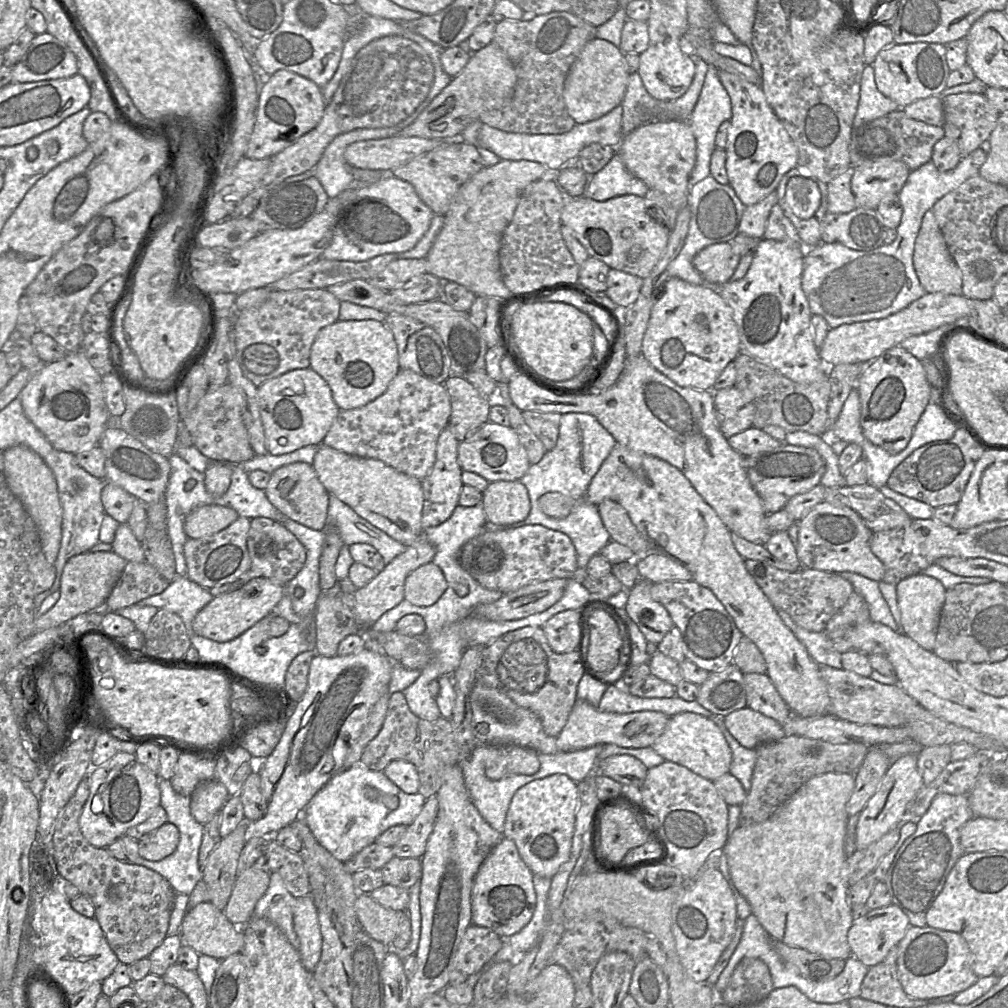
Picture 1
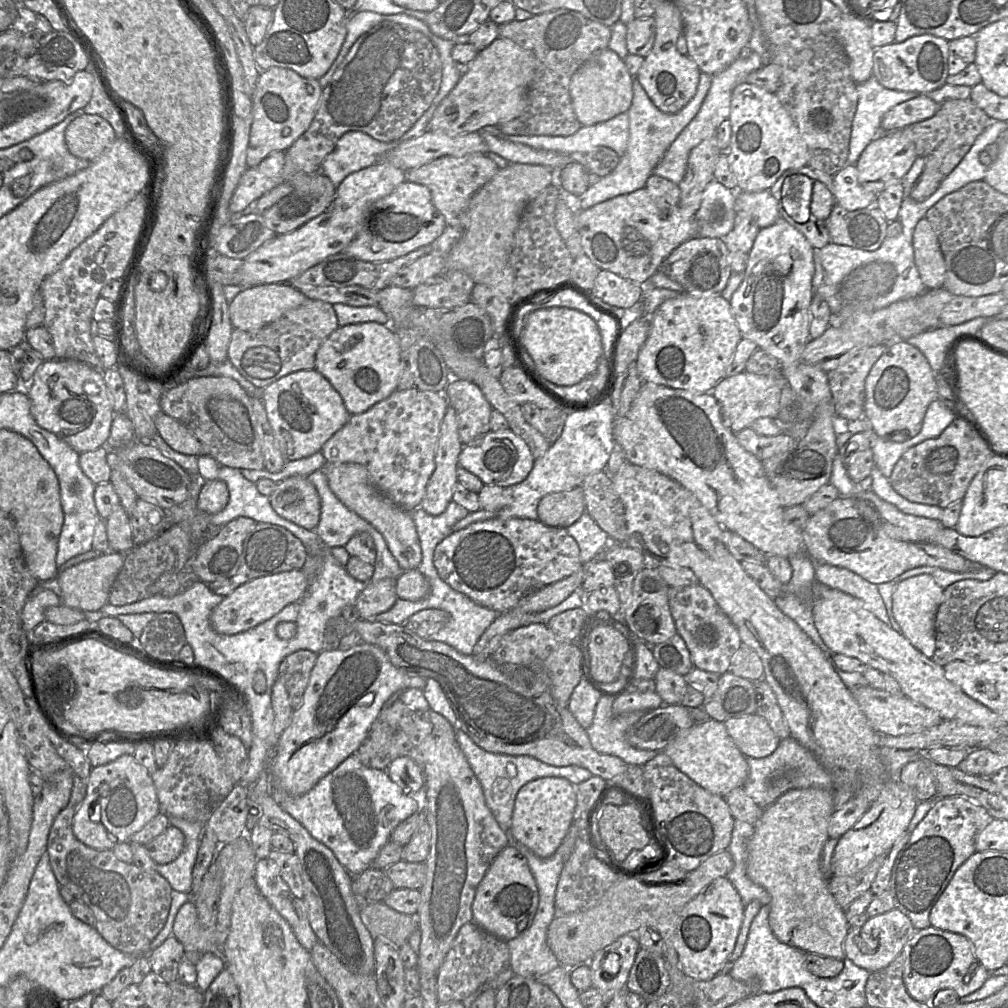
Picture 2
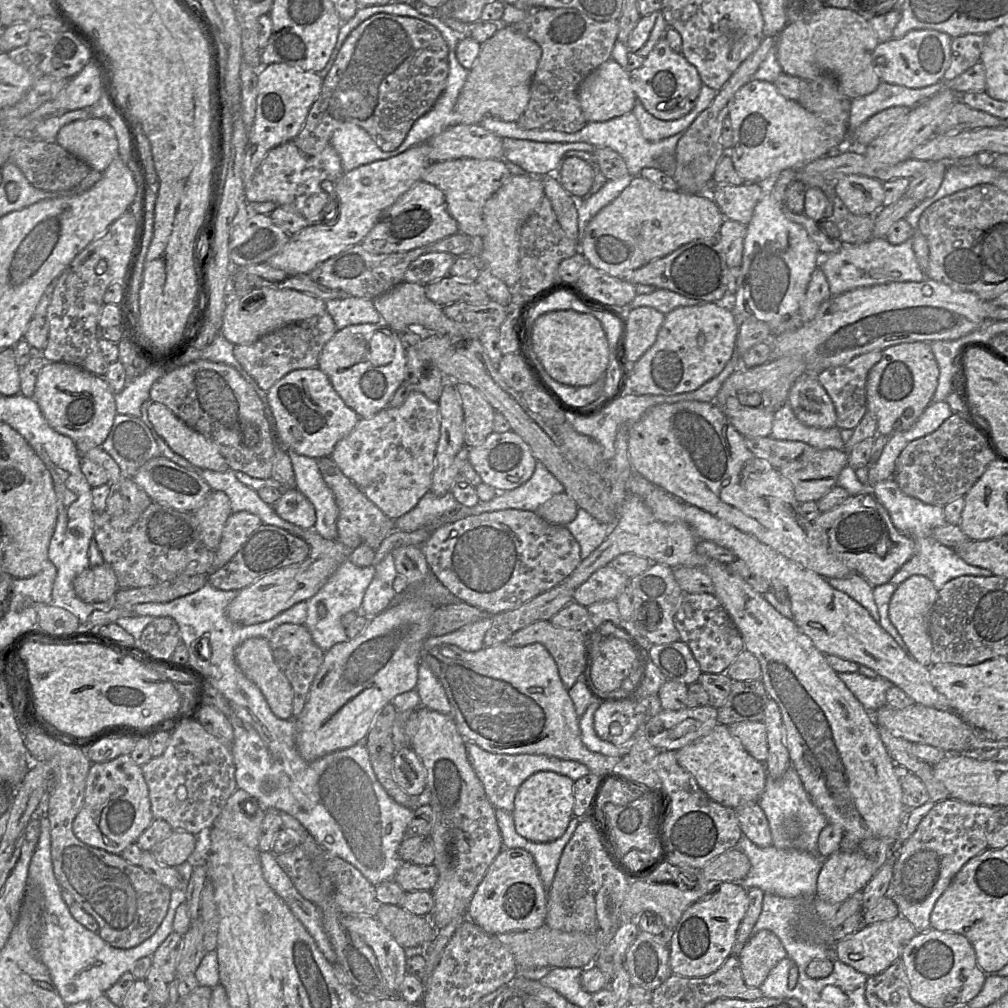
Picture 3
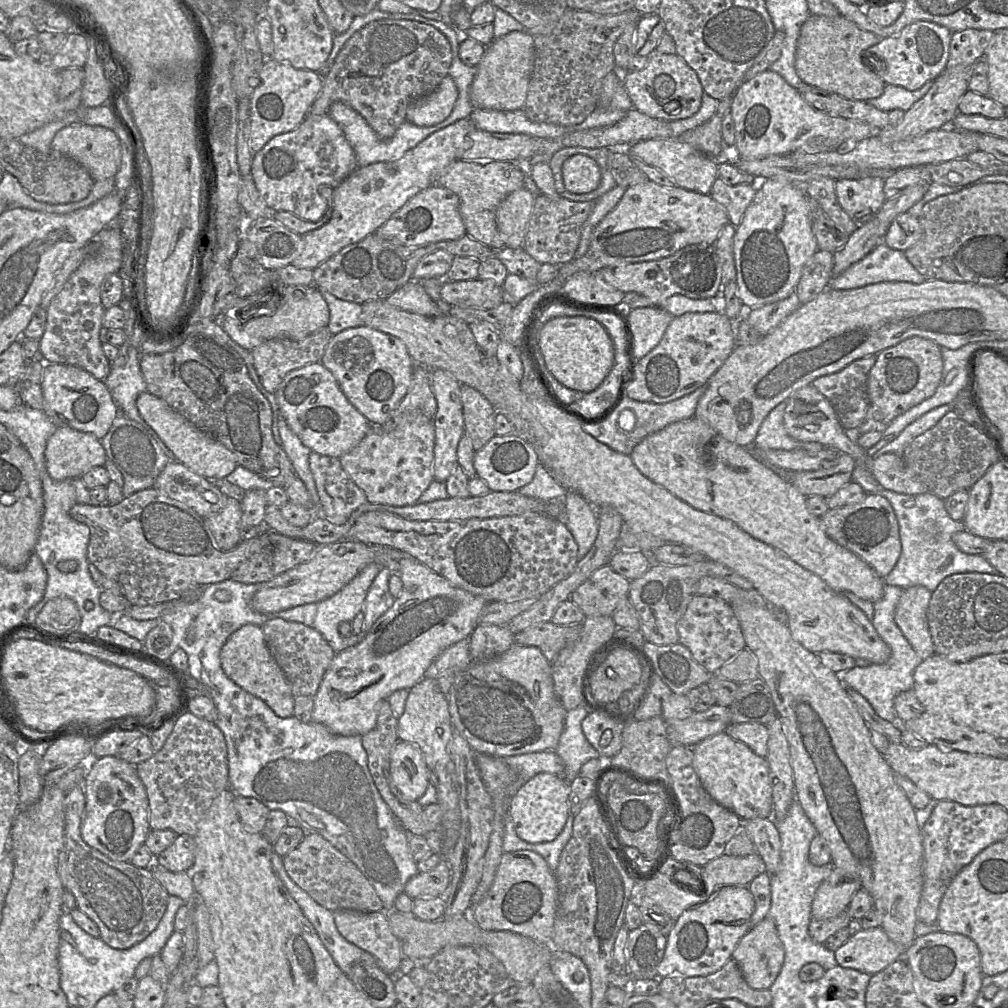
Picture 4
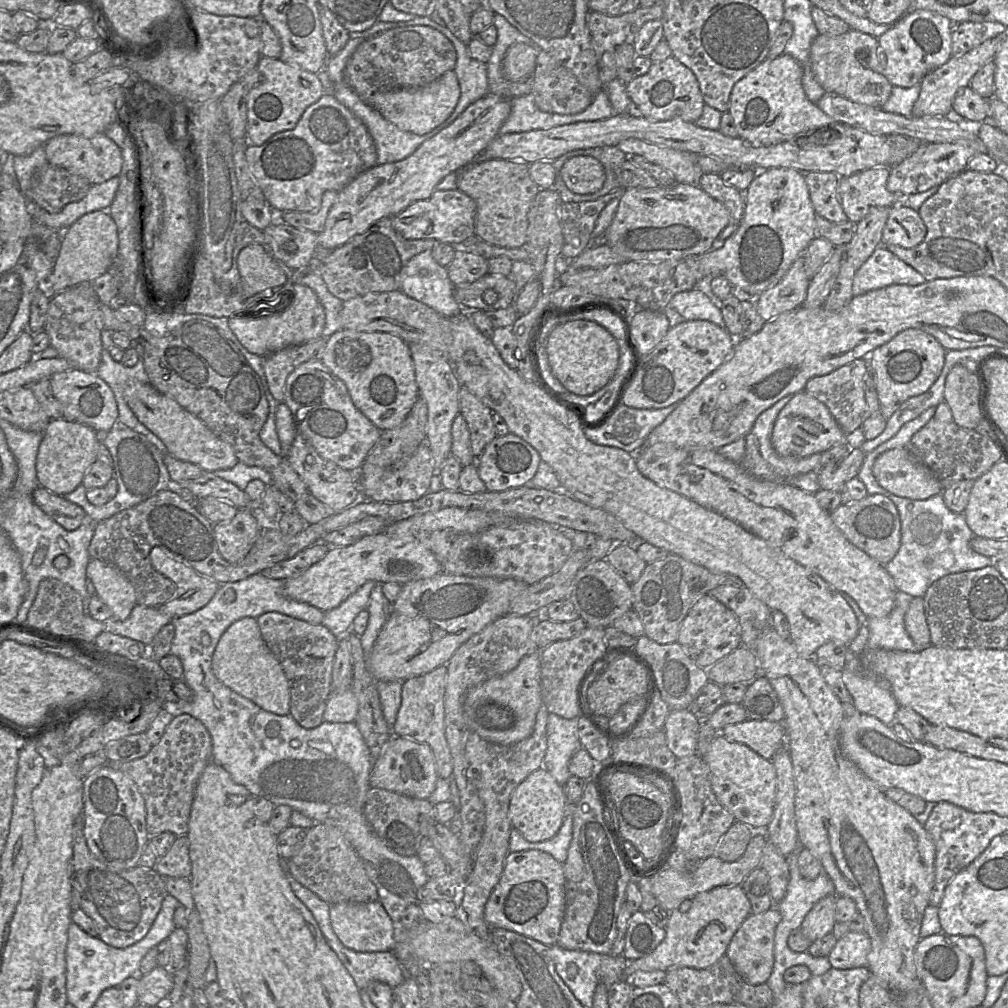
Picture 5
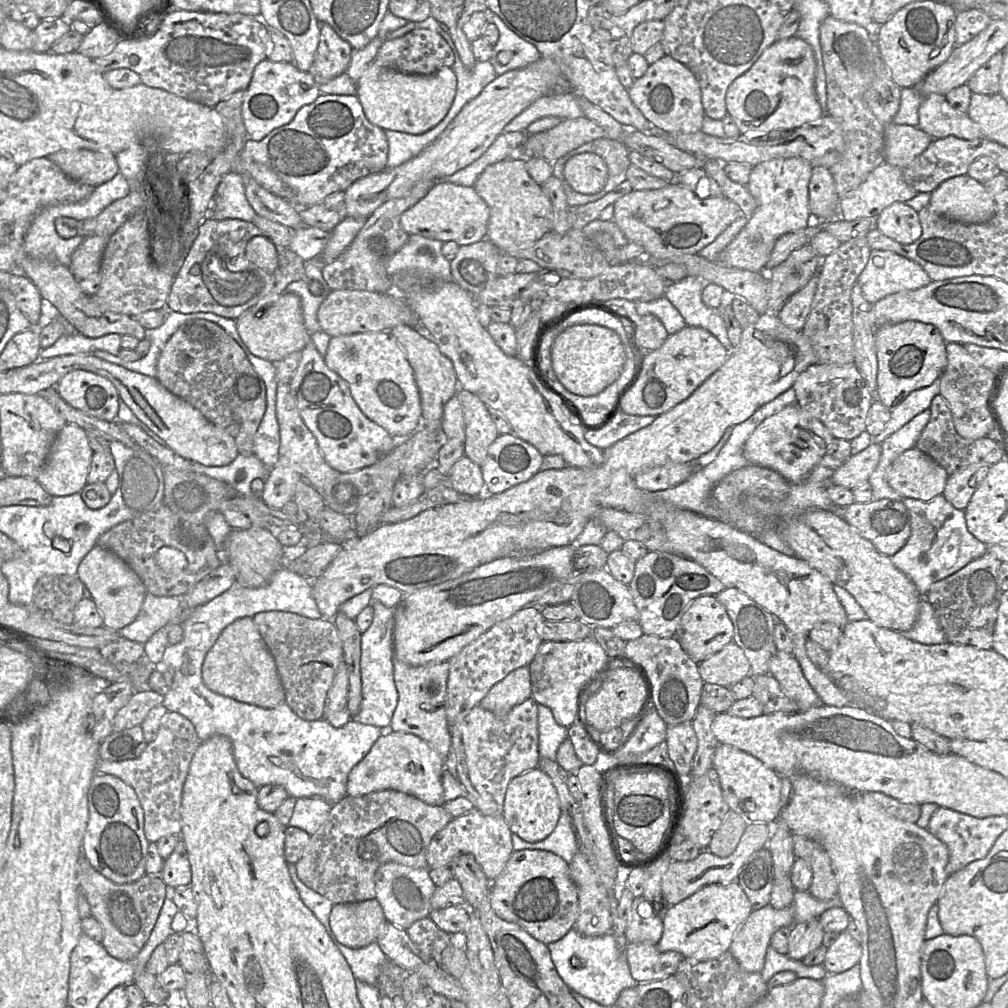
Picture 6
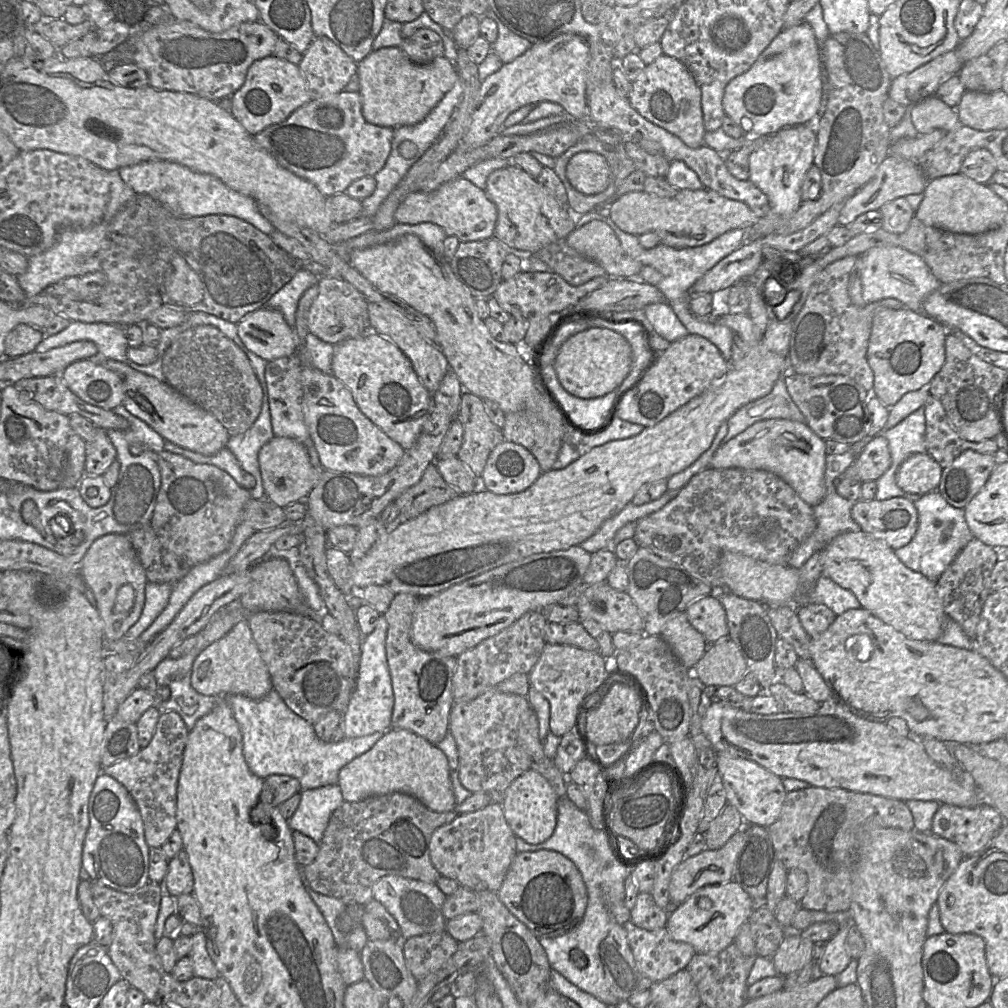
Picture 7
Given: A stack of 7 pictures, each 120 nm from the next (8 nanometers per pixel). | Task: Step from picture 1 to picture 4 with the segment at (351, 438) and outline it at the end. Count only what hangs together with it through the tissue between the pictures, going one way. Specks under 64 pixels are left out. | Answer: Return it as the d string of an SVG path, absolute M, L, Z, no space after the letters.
M410 410L395 430L384 432L379 426L372 426L354 448L339 458L344 470L364 492L368 502L397 507L417 503L434 480L433 419L419 410Z

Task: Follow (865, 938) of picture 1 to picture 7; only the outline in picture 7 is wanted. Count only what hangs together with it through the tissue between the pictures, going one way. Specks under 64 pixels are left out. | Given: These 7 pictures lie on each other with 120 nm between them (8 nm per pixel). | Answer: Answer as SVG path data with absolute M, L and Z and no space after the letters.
M849 926L841 927L838 934L827 942L825 952L819 960L819 967L823 975L837 976L852 961L846 950L848 931Z

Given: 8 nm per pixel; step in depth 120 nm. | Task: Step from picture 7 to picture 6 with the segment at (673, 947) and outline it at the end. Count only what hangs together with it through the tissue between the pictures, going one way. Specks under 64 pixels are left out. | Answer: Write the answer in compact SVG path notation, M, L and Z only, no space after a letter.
M628 943L626 959L633 979L646 983L674 975L684 956L675 951L660 952L648 943Z

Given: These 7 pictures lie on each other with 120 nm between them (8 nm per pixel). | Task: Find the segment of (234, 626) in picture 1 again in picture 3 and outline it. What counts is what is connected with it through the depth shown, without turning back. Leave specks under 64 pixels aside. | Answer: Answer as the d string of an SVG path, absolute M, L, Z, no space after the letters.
M296 526L291 534L300 537L309 545L308 557L299 564L283 567L265 575L252 585L240 590L226 608L226 615L231 622L239 625L253 625L273 619L294 605L314 596L339 565L349 560L350 550L343 543L322 537L314 528L303 529Z

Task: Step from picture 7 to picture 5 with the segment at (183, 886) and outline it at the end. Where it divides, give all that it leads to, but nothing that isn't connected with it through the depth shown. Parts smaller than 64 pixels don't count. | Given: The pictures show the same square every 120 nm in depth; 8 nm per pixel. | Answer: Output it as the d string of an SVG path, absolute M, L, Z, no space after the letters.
M187 836L176 837L172 847L157 859L156 871L163 877L187 878L191 875L189 840Z

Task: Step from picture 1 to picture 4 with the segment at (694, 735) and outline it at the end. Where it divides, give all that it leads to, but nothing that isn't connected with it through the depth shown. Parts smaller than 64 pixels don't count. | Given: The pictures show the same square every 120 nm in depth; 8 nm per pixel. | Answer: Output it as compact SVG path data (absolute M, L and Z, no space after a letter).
M726 731L711 736L693 747L693 767L700 782L711 798L735 813L742 821L770 818L773 798L769 765L764 757L755 754L744 743L734 740Z

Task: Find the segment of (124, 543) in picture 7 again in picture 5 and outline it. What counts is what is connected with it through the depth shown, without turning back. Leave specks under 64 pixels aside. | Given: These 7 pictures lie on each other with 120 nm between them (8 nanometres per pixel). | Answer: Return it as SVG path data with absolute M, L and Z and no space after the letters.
M90 559L86 576L96 589L96 595L112 611L112 619L126 620L137 605L136 593L127 577L115 566L98 559Z

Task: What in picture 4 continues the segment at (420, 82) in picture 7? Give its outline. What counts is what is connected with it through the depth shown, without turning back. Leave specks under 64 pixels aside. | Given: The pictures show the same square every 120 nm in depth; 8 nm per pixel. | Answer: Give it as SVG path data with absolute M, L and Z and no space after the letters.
M447 75L435 91L408 106L406 121L422 127L436 125L451 114L457 99L457 86Z

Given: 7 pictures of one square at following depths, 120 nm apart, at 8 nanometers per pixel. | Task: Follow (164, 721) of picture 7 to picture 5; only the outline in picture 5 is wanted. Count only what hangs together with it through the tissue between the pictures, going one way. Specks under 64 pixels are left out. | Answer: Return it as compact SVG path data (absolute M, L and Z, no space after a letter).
M188 715L175 716L166 727L159 743L149 753L127 763L113 763L102 754L85 757L79 764L79 774L86 778L103 766L110 766L128 775L145 800L146 827L150 837L171 832L186 836L197 781L212 760L212 739L201 721Z

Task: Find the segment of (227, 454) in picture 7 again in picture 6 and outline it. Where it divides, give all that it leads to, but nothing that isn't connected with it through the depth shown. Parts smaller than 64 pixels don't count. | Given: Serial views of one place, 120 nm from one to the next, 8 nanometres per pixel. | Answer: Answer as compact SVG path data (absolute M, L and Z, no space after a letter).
M239 453L233 462L226 466L204 466L199 462L190 461L196 473L205 474L231 485L238 495L255 496L251 482L259 478L266 480L270 469L255 456Z

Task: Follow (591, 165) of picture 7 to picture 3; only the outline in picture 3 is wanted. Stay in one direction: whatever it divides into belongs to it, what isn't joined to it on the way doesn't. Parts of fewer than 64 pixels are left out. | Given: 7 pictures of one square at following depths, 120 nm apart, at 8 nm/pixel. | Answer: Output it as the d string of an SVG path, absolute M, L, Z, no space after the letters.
M568 157L564 160L559 182L567 192L584 197L591 189L593 181L594 171L588 162L577 157Z

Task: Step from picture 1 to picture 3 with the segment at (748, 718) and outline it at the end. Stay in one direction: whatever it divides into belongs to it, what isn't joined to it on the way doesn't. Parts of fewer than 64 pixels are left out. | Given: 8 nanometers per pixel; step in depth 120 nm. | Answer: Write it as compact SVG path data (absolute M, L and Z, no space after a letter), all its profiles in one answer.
M738 722L728 726L734 736L759 762L765 764L768 757L767 728L763 722Z

